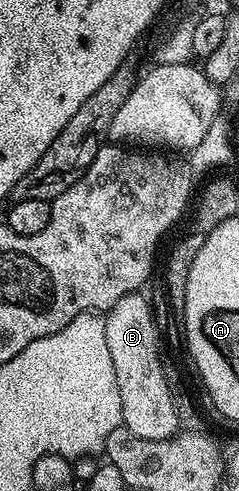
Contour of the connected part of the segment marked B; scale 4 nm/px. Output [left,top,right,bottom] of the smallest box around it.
[104,293,179,440]

